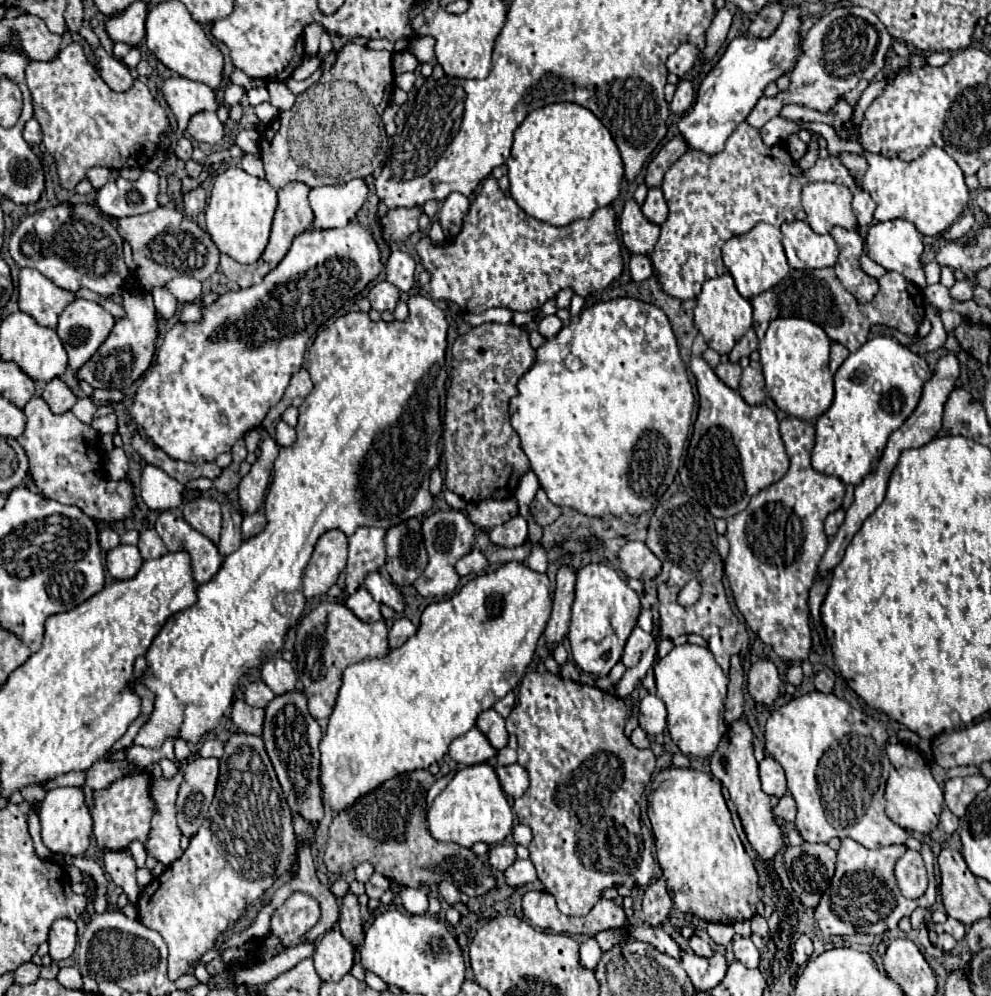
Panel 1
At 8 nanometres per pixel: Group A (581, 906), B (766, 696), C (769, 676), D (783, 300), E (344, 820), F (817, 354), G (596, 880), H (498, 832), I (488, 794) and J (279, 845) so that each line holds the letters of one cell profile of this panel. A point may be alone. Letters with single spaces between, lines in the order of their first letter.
A G
B C
D
E
F
H I
J

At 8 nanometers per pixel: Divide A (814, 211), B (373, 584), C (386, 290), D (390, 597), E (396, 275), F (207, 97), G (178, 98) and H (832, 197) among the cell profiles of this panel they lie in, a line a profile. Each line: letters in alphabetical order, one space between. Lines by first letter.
A H
B D
C
E
F G

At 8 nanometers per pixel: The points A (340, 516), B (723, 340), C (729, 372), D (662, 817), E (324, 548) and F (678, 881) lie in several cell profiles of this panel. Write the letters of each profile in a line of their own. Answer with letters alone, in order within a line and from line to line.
A
B
C
D F
E

